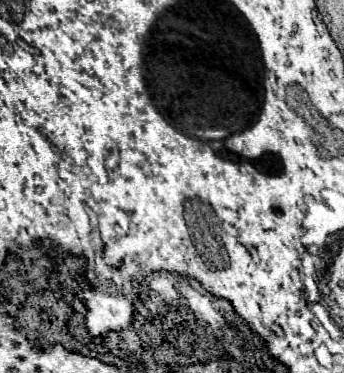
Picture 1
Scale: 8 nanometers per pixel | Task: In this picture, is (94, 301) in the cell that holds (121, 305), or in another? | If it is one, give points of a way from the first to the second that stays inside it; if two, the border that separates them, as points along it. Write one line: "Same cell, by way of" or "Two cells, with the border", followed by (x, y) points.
Same cell, by way of (107, 301)

